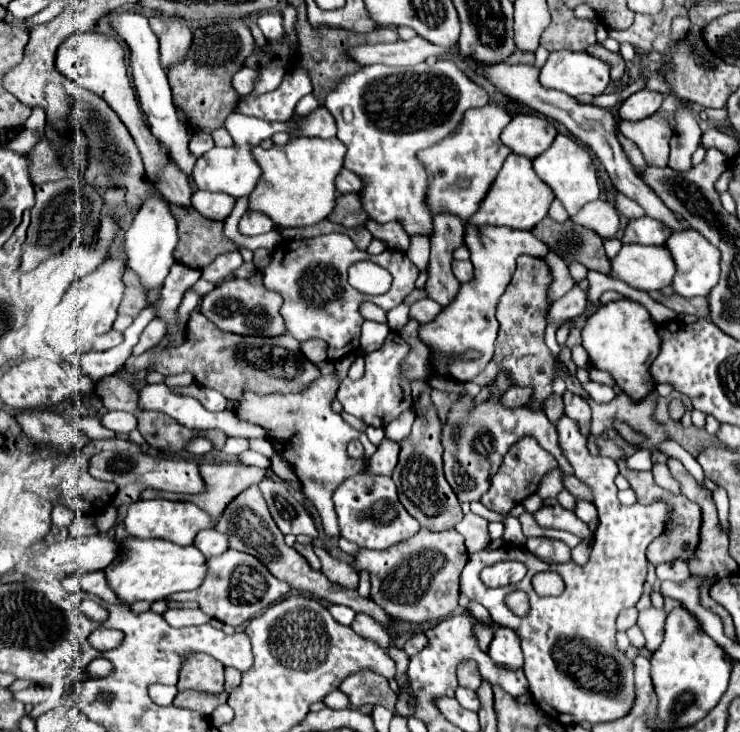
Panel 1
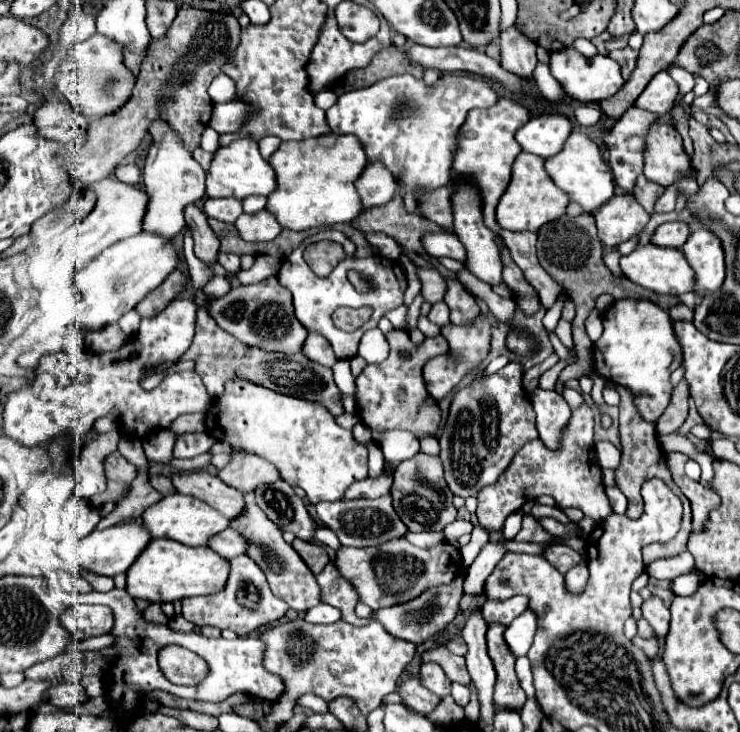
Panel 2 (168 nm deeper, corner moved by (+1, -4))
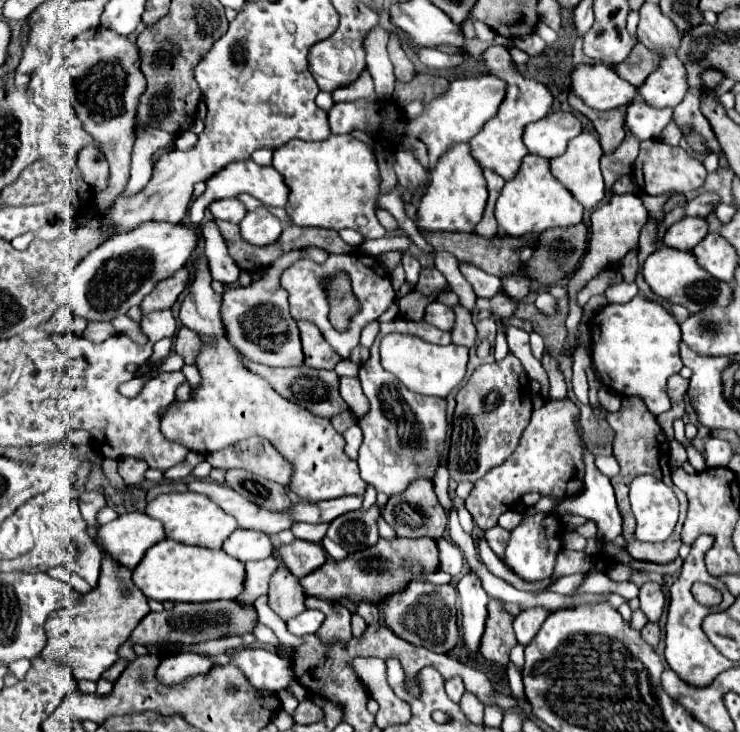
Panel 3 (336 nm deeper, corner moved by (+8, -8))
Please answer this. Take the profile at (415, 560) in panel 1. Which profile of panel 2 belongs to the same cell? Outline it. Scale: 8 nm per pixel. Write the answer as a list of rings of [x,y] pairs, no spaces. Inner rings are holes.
[[[395,538],[375,548],[341,548],[335,556],[335,568],[347,578],[359,594],[359,600],[371,610],[395,606],[417,598],[423,590],[449,584],[461,570],[461,556],[449,544],[417,548],[407,538]]]

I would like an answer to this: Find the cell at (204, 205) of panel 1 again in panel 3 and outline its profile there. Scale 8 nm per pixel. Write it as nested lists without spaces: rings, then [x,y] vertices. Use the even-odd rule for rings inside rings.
[[[226,198],[226,200],[216,200],[210,204],[210,214],[214,220],[228,220],[232,224],[238,224],[246,216],[246,208],[238,198]]]

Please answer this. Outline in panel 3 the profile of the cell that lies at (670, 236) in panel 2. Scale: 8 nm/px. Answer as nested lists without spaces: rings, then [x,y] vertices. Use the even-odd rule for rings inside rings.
[[[686,216],[684,220],[672,224],[664,238],[662,238],[662,244],[668,246],[668,248],[676,248],[676,250],[692,250],[706,234],[706,222],[704,218],[690,218]]]

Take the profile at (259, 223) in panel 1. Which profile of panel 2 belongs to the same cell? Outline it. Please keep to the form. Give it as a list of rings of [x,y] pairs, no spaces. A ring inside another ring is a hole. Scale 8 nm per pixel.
[[[255,212],[255,214],[241,214],[235,222],[239,234],[247,242],[267,242],[279,236],[283,230],[279,222],[275,222],[275,216],[271,212]]]

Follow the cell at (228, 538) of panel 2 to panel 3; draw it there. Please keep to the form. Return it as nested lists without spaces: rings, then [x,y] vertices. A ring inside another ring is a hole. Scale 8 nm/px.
[[[234,530],[222,550],[236,560],[262,560],[272,556],[274,544],[268,534],[256,530]]]

